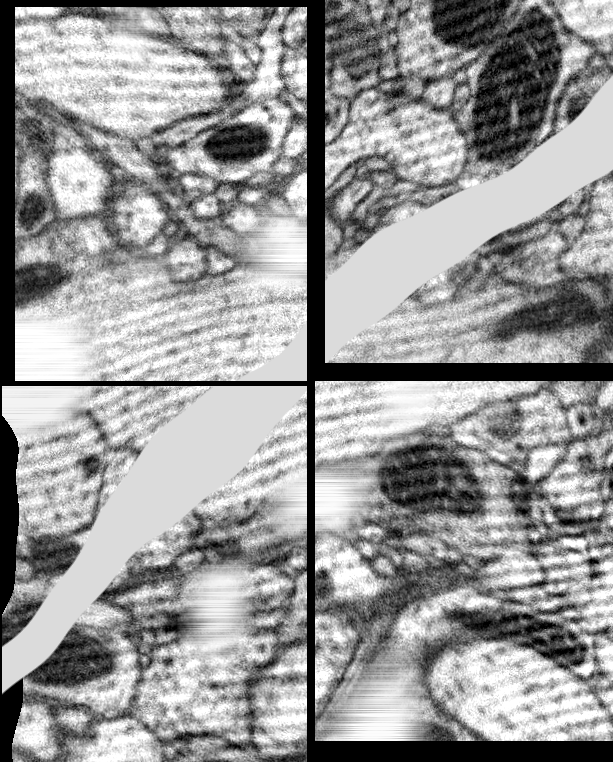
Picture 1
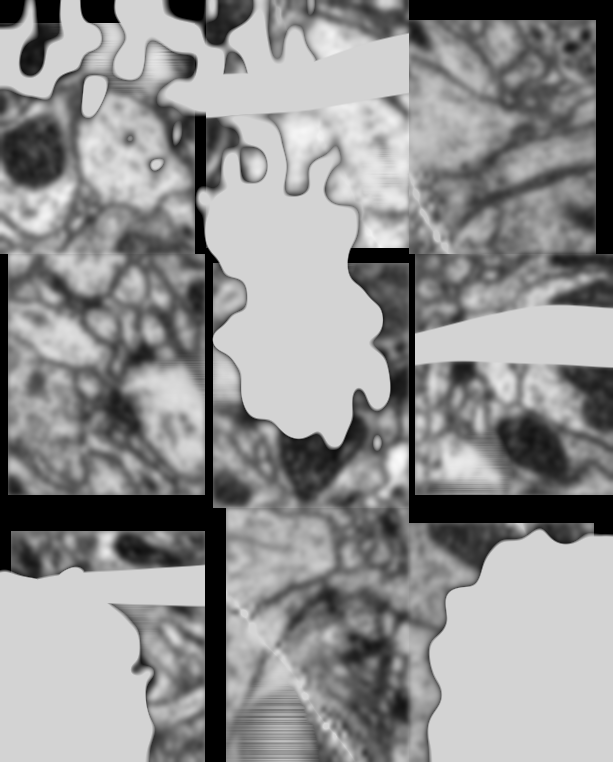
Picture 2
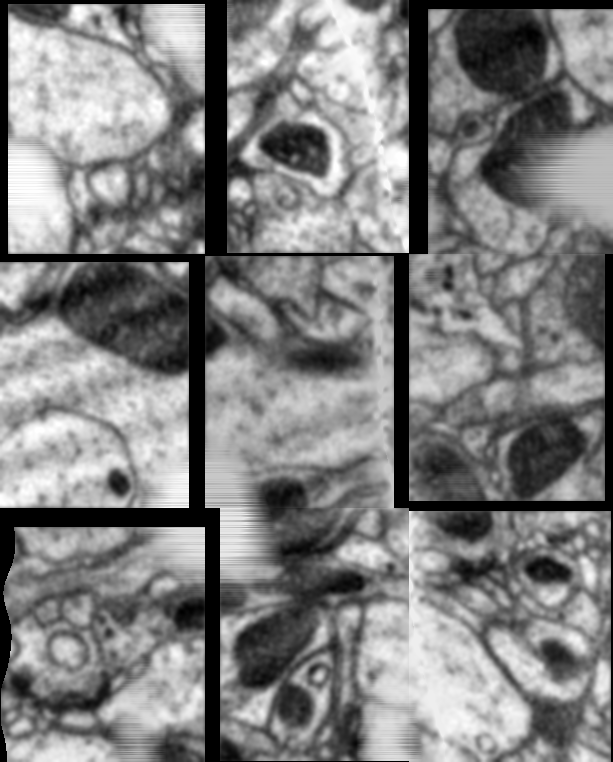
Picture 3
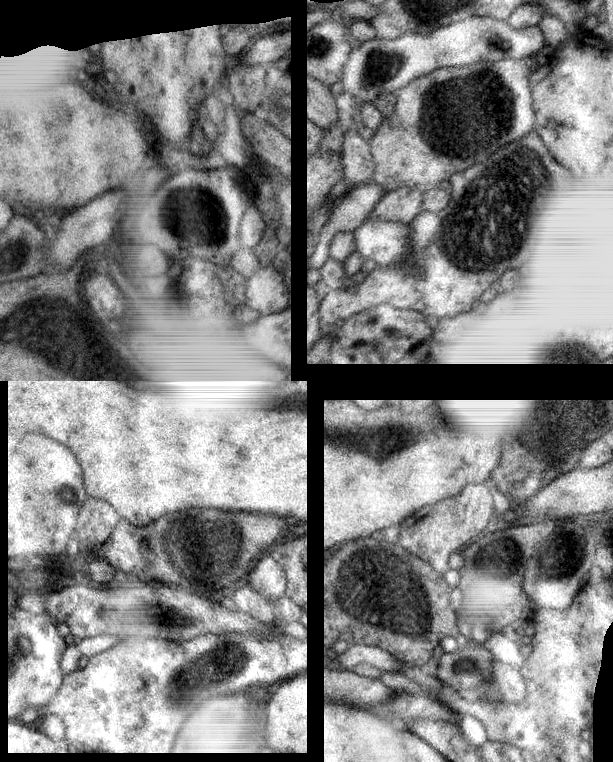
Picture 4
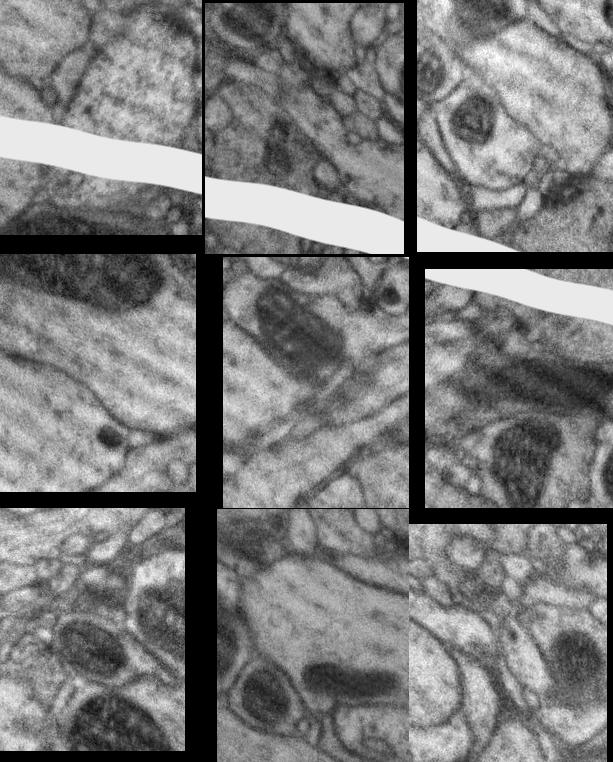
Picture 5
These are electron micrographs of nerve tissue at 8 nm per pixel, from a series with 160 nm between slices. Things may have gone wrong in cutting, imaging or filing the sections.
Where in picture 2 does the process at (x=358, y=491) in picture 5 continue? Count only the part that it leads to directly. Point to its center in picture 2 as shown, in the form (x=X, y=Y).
(x=482, y=228)

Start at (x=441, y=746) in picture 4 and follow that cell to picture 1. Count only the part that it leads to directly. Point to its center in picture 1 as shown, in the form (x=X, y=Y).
(x=462, y=614)

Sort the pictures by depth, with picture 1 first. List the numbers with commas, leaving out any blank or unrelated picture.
1, 4, 3, 2, 5

